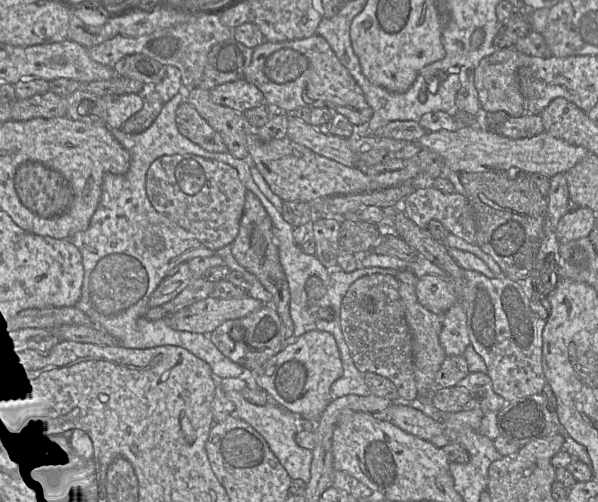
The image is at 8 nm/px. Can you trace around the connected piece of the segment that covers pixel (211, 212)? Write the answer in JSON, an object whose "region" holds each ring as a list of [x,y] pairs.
{"region":[[[193,154],[161,156],[151,163],[146,175],[152,206],[211,250],[231,245],[237,237],[246,191],[235,168]]]}

